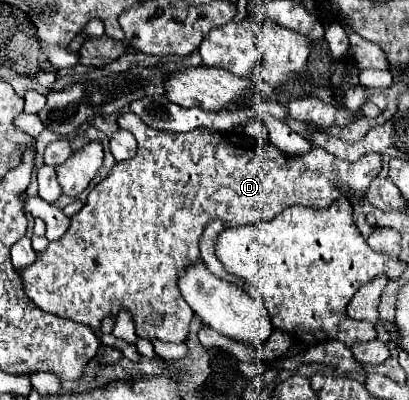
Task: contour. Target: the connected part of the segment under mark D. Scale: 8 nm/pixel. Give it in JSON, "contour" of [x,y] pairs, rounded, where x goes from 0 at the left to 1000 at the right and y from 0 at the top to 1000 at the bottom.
{"contour":[[[320,278],[291,288],[286,308],[335,348],[335,388],[281,408],[271,438],[218,483],[203,523],[174,543],[169,578],[144,603],[125,603],[105,633],[90,633],[90,658],[81,658],[81,668],[46,683],[56,688],[61,733],[81,748],[81,758],[90,758],[90,768],[227,823],[247,813],[257,788],[286,788],[286,778],[306,768],[325,788],[335,838],[364,853],[394,848],[447,858],[457,848],[472,778],[452,748],[443,748],[433,683],[457,658],[491,648],[482,603],[496,568],[516,548],[540,543],[550,568],[589,568],[623,553],[663,553],[697,518],[716,513],[795,523],[834,493],[834,483],[819,478],[819,463],[853,473],[853,493],[883,498],[902,458],[936,423],[936,393],[922,383],[902,383],[873,408],[819,398],[785,368],[765,368],[746,388],[711,393],[672,373],[658,353],[614,338],[555,338],[501,318],[462,333],[384,328],[359,318]]]}

